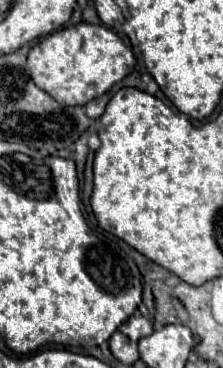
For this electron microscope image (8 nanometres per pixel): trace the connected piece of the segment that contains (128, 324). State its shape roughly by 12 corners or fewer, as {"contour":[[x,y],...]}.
{"contour":[[131,317],[119,327],[131,341],[153,333],[145,317]]}

